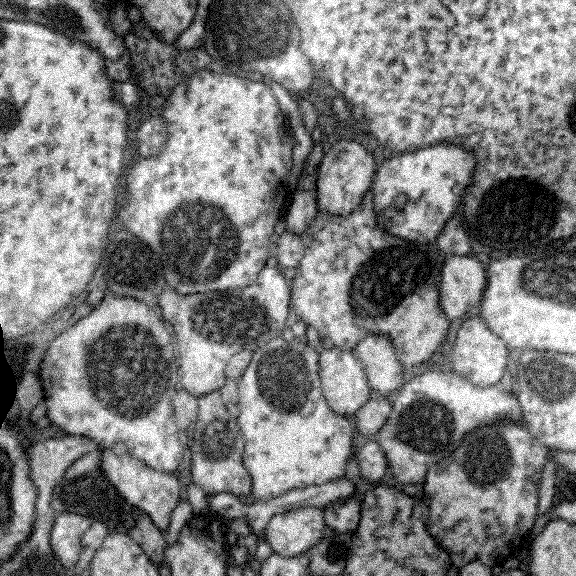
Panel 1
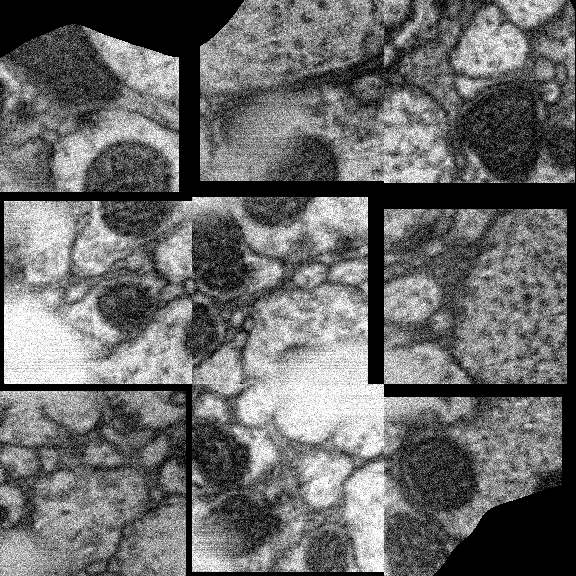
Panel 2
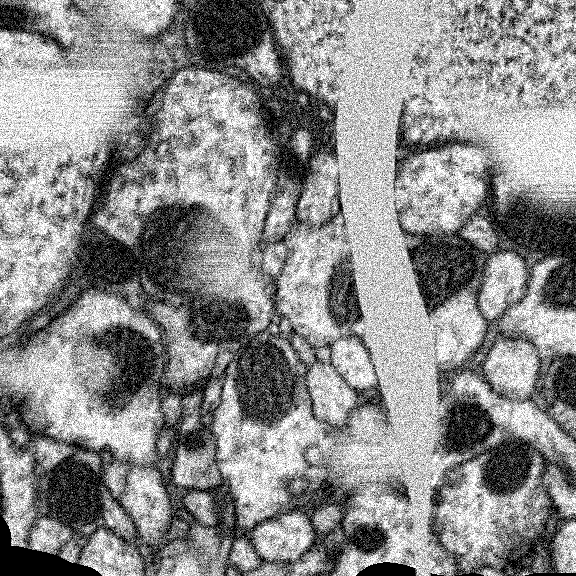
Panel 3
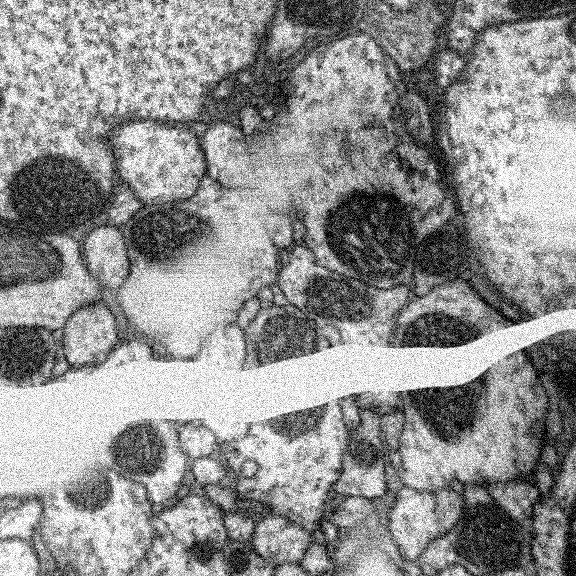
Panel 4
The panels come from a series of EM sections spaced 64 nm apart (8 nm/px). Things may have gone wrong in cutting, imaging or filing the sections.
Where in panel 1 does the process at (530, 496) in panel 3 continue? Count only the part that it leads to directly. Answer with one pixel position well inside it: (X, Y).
(482, 501)

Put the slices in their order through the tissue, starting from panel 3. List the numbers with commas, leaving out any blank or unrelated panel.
3, 4, 1, 2

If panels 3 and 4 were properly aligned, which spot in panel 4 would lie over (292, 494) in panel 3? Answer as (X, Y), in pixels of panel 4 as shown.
(271, 501)

